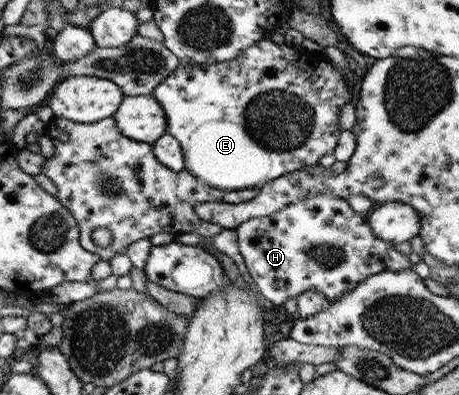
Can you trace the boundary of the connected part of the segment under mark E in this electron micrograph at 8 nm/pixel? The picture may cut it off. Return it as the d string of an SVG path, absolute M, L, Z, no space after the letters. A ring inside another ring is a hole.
M269 38L261 40L253 47L246 48L241 55L234 59L218 62L215 64L191 64L187 61L180 61L178 67L172 72L171 76L162 80L152 95L162 105L163 112L166 113L167 130L166 134L174 136L179 144L182 145L185 153L185 171L194 174L200 181L206 182L217 189L224 191L242 191L243 189L252 189L253 187L263 186L273 180L279 179L285 173L299 171L304 167L317 164L317 160L325 154L334 154L335 147L338 146L339 135L343 130L339 127L339 110L343 104L347 104L353 100L353 94L349 92L345 78L334 65L329 64L329 68L325 66L327 62L321 62L319 58L311 58L309 51L303 46L291 46L289 44L275 44Z

